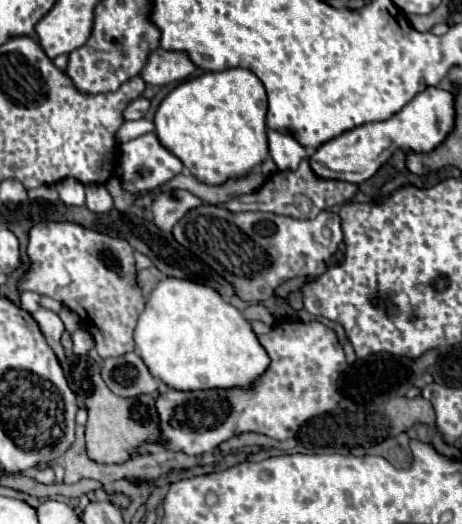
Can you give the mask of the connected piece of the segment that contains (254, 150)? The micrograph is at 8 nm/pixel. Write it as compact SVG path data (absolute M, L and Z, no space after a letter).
M230 68L222 72L206 72L202 76L190 78L176 86L160 104L154 116L156 134L160 142L176 154L182 164L192 172L198 182L204 184L224 184L232 178L242 178L252 172L254 166L264 162L268 156L268 136L266 136L266 90L256 74L244 68Z

